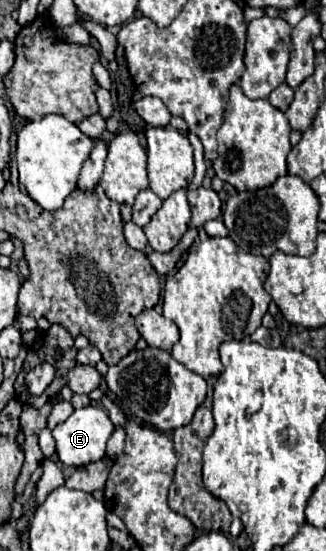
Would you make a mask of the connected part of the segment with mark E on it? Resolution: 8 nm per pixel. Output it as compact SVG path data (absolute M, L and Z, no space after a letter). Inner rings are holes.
M86 406L86 408L80 408L80 410L74 410L72 416L58 424L52 434L54 434L54 440L56 440L56 452L58 452L58 458L64 466L86 466L90 462L98 462L106 456L106 442L108 438L112 436L114 432L114 424L110 422L108 414L98 408L98 406Z

